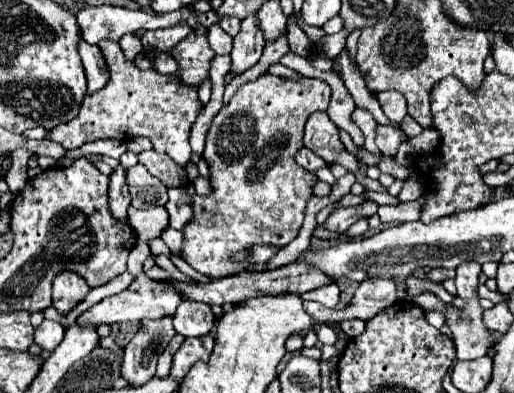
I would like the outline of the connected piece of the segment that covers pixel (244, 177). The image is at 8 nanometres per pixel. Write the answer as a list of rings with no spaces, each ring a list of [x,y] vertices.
[[[265,74],[255,82],[243,84],[235,92],[231,102],[219,110],[207,132],[207,144],[203,152],[203,158],[211,170],[209,180],[213,192],[211,198],[193,198],[191,206],[195,214],[183,230],[183,258],[191,268],[213,278],[225,278],[237,274],[241,268],[229,260],[235,250],[241,250],[249,244],[287,246],[297,236],[317,178],[295,162],[295,152],[303,148],[303,128],[307,118],[313,112],[325,112],[329,106],[329,98],[331,88],[321,80],[285,80]]]

